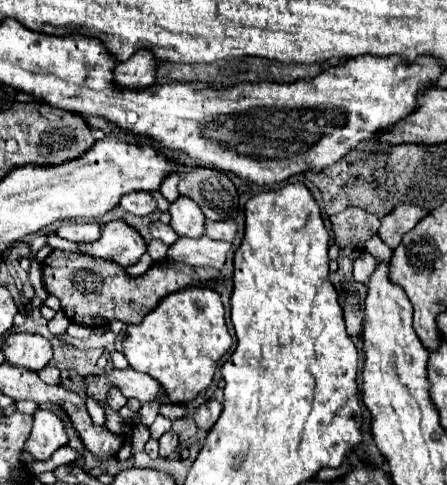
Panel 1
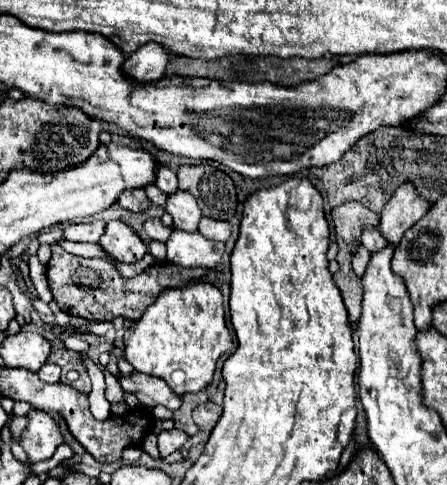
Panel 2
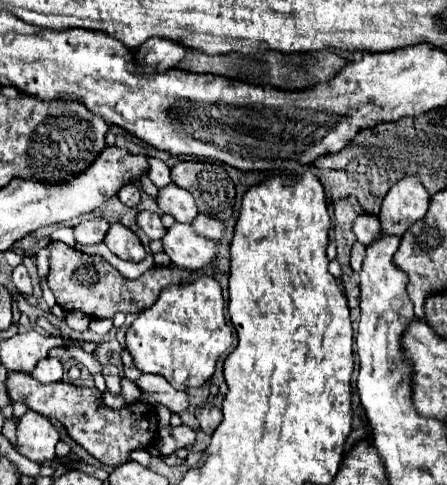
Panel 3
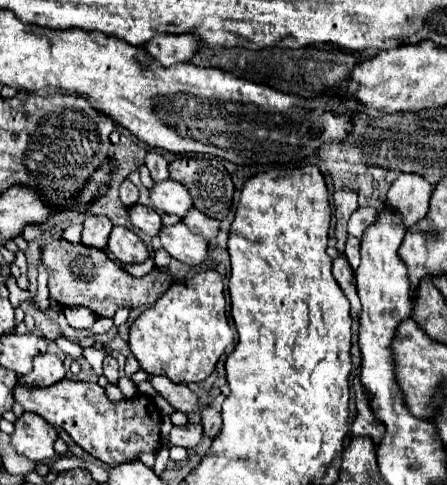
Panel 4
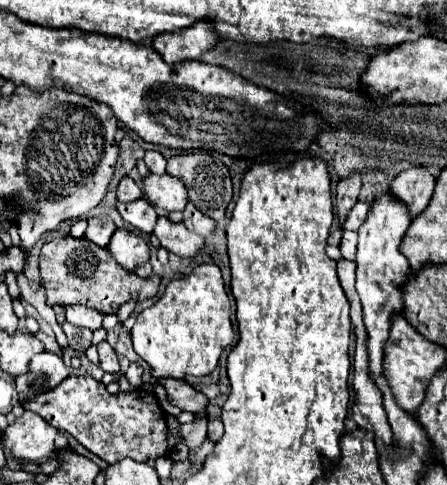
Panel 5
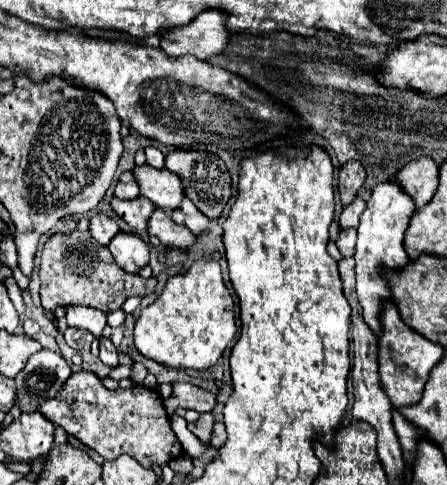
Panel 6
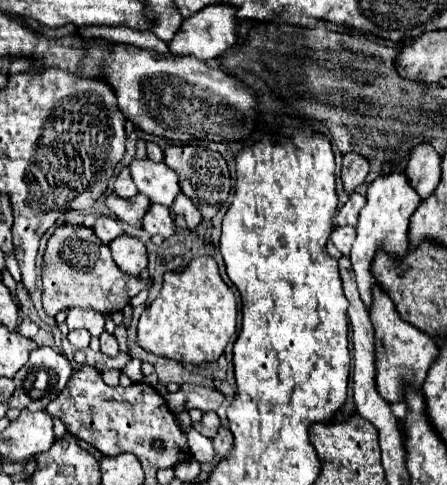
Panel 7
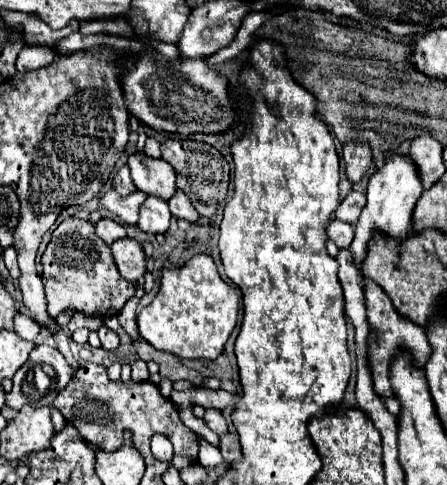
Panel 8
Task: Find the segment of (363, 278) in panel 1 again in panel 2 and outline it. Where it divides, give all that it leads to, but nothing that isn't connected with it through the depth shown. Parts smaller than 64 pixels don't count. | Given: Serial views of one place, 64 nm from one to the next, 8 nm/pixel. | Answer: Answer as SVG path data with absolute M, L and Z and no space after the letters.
M360 246L360 252L356 252L356 256L352 258L352 268L354 268L354 272L356 272L358 278L364 276L368 262L370 262L370 252L364 246Z

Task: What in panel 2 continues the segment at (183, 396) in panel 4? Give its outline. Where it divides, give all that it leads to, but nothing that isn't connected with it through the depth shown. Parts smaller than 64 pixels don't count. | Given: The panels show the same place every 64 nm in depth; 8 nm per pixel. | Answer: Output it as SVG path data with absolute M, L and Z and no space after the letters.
M132 372L130 376L118 374L118 380L120 380L124 392L134 394L140 400L140 404L144 404L144 406L162 404L170 410L178 410L180 404L182 404L182 400L168 388L168 384L164 384L156 376L148 376L148 374L142 374L142 372Z

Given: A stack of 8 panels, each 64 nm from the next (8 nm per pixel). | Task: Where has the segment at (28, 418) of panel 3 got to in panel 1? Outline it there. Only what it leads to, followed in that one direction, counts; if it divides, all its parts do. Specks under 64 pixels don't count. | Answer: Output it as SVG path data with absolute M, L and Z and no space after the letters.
M38 410L34 414L34 428L26 442L26 452L30 452L34 456L34 460L48 460L58 448L62 448L66 444L68 444L68 434L66 434L64 422L50 410Z

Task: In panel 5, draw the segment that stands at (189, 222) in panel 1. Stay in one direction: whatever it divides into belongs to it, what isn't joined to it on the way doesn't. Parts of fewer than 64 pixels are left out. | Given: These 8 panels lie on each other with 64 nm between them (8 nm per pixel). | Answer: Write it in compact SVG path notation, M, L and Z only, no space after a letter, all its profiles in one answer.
M150 174L142 184L144 184L144 194L148 196L154 208L162 208L168 212L172 210L182 212L184 206L188 204L188 192L184 184L170 174L164 174L164 176Z

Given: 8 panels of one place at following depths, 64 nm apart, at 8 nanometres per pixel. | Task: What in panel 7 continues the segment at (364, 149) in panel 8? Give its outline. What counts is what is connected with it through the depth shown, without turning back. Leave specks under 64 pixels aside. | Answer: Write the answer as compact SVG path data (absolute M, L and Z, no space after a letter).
M346 154L342 160L342 184L344 184L344 192L352 194L356 190L356 186L360 186L366 180L368 174L368 160L360 158L358 154Z

